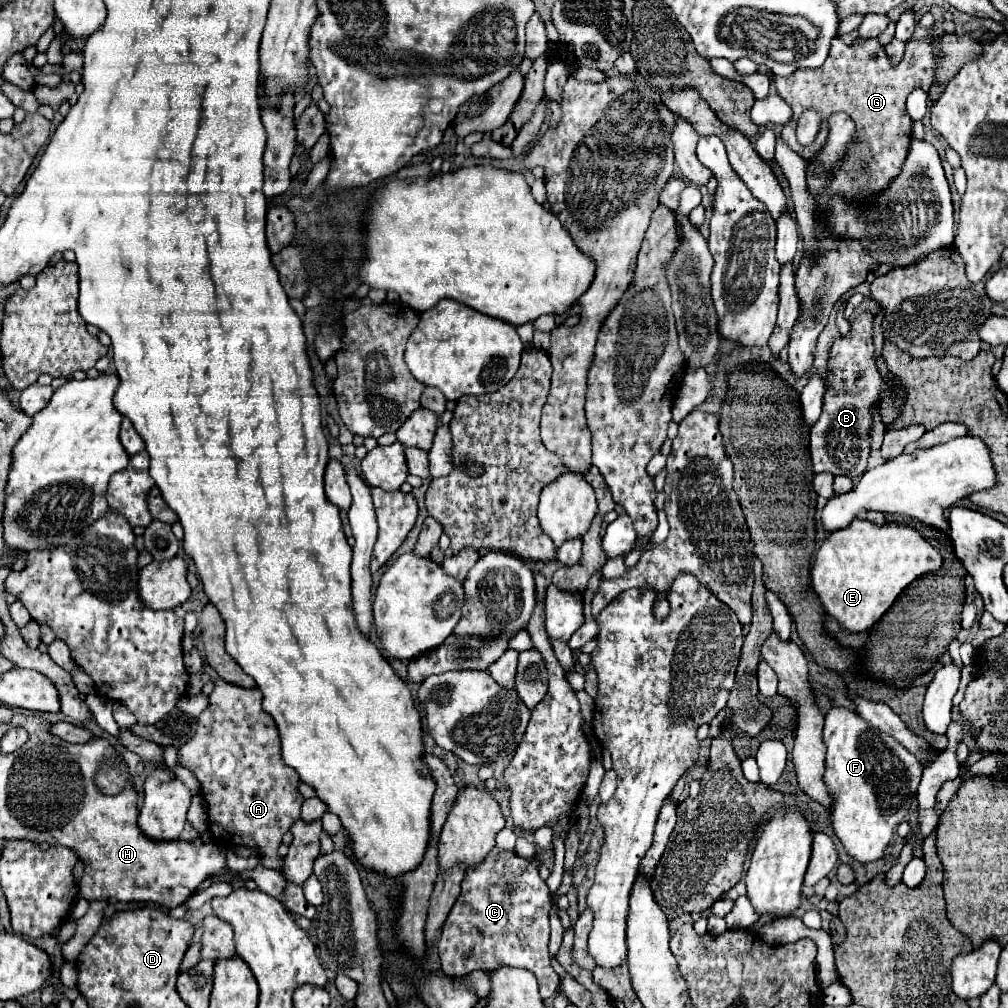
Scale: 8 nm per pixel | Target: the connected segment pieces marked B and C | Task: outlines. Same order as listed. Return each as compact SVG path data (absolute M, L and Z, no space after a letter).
M862 313L862 315L858 315L856 317L856 321L852 323L852 327L850 327L850 333L846 333L842 339L836 339L834 341L834 345L832 345L832 349L830 349L830 381L832 381L832 385L828 387L828 391L826 391L826 395L824 395L824 405L822 405L822 415L820 415L820 419L818 419L818 423L810 429L810 459L812 459L812 467L814 467L814 473L832 473L832 475L848 475L848 477L852 477L852 479L856 479L856 477L860 477L864 471L866 471L866 463L868 463L868 455L870 455L870 429L872 429L872 413L870 413L870 409L872 409L872 405L874 405L874 401L884 393L884 389L886 389L886 383L882 381L882 377L880 377L880 373L878 373L878 369L876 369L876 363L874 363L874 345L872 345L872 315L870 313Z
M496 847L462 881L462 891L440 929L438 953L444 973L466 975L476 969L492 971L500 965L528 969L536 975L542 999L558 993L560 977L550 967L550 889L538 875L538 859L502 853Z

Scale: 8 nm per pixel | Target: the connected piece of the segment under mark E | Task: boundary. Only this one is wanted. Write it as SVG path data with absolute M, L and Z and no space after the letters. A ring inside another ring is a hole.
M856 519L850 527L824 539L816 553L810 583L826 615L834 617L846 631L860 633L890 609L908 583L924 573L938 571L940 565L940 553L914 527L898 523L878 527L866 519Z

